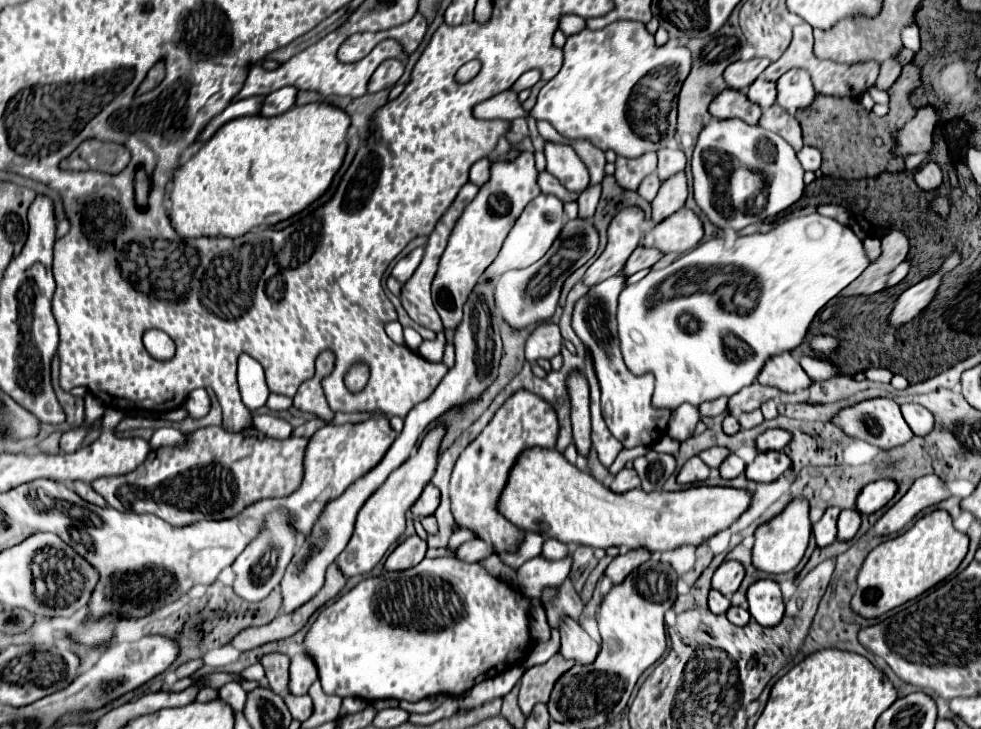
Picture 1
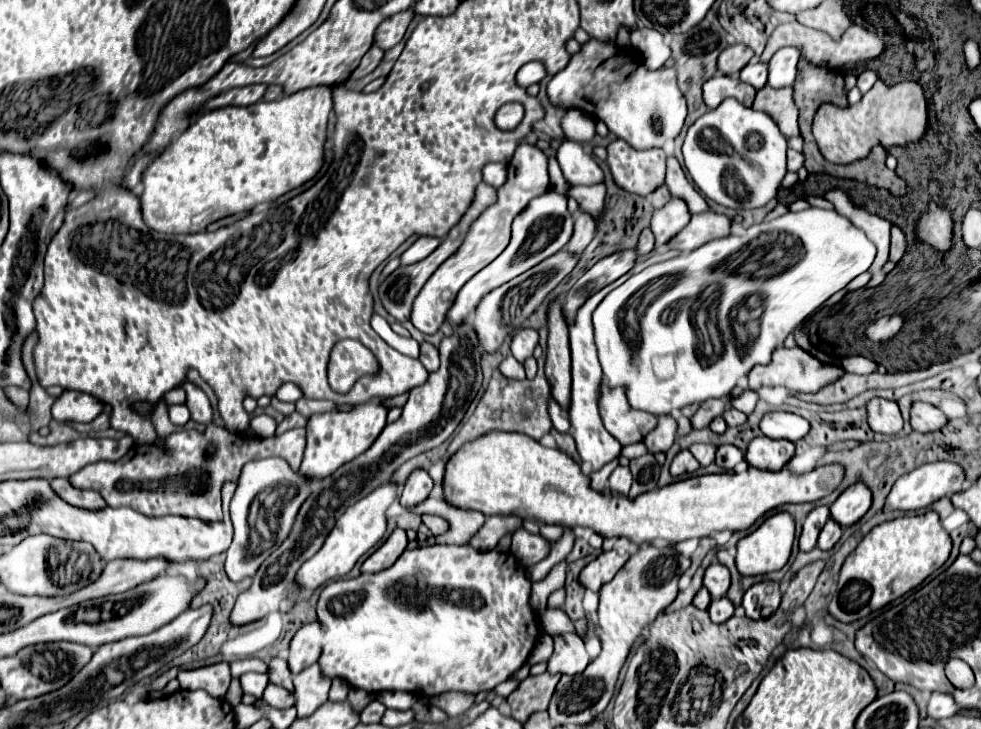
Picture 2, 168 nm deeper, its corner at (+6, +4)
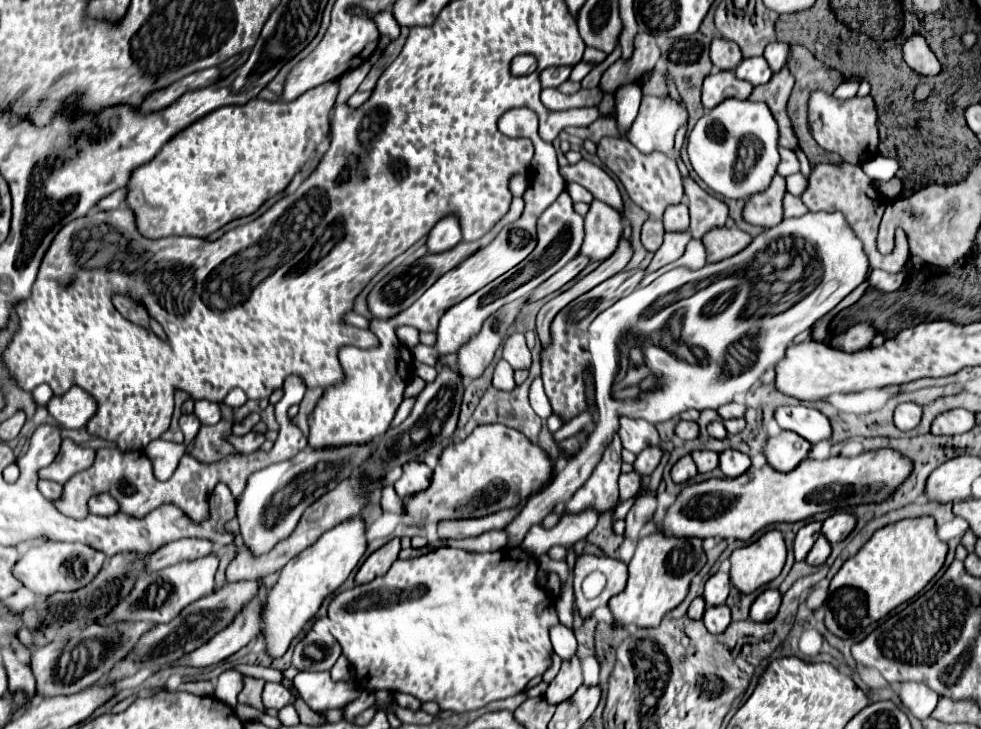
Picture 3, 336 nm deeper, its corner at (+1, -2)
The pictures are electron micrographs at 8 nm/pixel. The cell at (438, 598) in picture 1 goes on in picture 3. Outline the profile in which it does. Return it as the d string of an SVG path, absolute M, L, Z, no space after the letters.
M448 546L446 548L436 548L436 550L432 550L424 556L418 556L418 558L396 560L384 576L374 578L368 584L354 586L352 590L338 592L332 598L330 606L328 606L328 618L332 622L330 630L342 646L342 654L352 664L356 682L364 690L370 690L370 678L372 678L372 692L376 692L376 690L404 692L404 694L412 694L412 696L420 698L422 702L432 700L442 710L452 710L452 712L478 710L478 708L490 704L492 700L502 700L502 698L508 698L508 696L514 696L514 694L522 692L534 676L542 676L546 672L546 668L550 666L552 644L550 644L550 638L548 638L548 630L550 630L550 626L558 624L558 614L556 614L554 600L546 594L546 590L542 590L538 586L536 572L538 572L536 558L526 554L522 548L496 550L496 552L488 552L488 554L472 554L472 552L458 550L458 548L448 548Z

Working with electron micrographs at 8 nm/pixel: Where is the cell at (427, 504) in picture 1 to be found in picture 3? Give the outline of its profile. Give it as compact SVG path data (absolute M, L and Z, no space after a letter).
M408 462L408 466L404 466L404 474L394 484L394 488L400 498L410 498L412 494L426 490L430 486L430 480L432 470L424 462Z

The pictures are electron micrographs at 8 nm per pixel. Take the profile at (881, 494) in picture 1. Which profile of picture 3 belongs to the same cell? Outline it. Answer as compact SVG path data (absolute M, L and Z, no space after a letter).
M836 512L828 520L824 520L822 534L830 540L830 544L840 542L840 540L848 538L848 534L856 528L856 522L858 522L856 514L852 514L852 512Z

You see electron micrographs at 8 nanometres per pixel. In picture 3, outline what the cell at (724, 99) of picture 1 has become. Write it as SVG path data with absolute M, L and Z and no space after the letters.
M722 70L722 72L712 72L704 80L702 88L702 104L706 110L716 108L720 102L726 98L738 98L738 100L748 100L752 94L752 84L738 80L734 72Z

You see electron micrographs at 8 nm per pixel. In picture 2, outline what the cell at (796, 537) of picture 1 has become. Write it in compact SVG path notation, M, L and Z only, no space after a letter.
M777 512L771 518L767 518L755 532L747 534L737 542L737 556L735 564L741 576L759 576L759 574L769 574L775 570L781 570L791 554L795 540L795 522L787 512Z

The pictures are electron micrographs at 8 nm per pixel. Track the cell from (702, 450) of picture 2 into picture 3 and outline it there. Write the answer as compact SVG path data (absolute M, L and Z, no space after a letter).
M698 450L698 452L692 452L692 458L698 466L698 472L710 472L718 466L718 454L716 452L710 452L710 450Z

